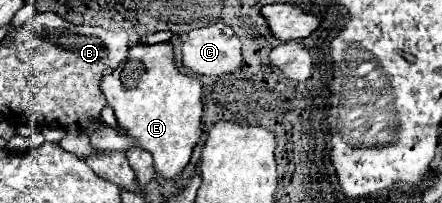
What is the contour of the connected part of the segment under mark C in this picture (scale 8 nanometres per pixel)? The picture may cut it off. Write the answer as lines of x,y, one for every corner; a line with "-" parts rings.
222,22
188,32
182,44
182,64
196,76
222,76
242,64
240,40

